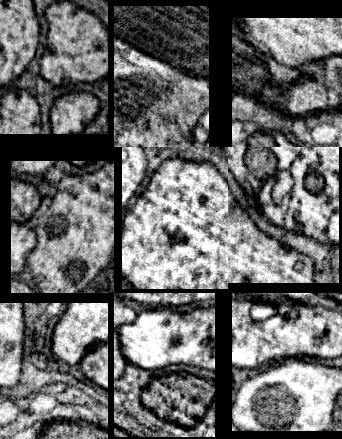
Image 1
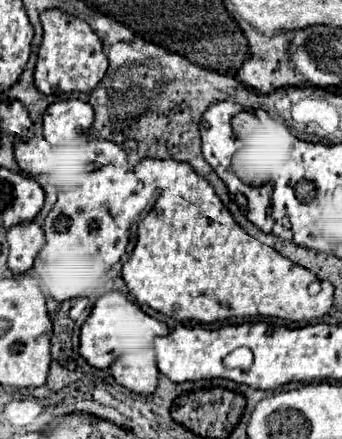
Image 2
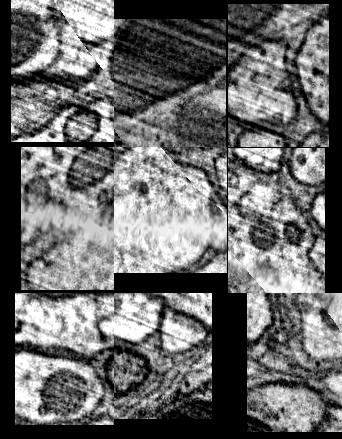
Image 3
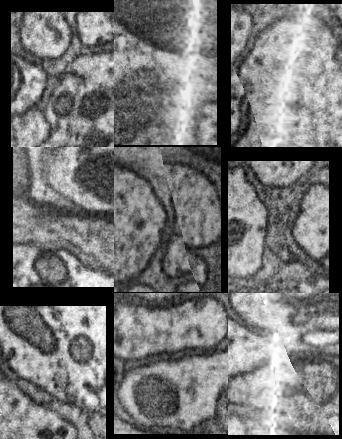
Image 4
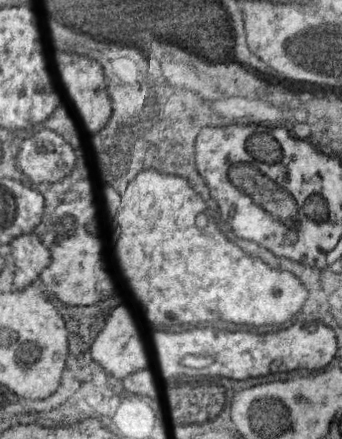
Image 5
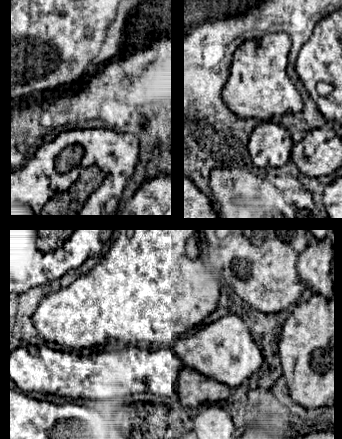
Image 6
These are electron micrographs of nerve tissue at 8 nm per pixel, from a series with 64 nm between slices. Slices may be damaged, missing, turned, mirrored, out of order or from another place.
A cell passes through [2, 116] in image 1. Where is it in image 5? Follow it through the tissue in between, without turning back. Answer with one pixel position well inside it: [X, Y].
[42, 156]

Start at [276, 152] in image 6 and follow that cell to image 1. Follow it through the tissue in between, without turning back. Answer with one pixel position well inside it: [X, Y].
[72, 113]

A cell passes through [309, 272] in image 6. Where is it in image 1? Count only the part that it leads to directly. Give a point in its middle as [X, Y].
[19, 240]

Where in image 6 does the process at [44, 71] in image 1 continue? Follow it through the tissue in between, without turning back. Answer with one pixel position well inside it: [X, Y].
[259, 88]

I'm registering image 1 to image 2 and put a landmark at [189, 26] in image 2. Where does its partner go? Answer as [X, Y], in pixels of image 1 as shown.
[185, 39]

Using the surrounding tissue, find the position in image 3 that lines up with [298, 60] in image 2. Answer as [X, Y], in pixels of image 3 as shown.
[35, 51]

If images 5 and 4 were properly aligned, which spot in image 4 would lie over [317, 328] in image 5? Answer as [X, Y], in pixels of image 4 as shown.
[207, 310]

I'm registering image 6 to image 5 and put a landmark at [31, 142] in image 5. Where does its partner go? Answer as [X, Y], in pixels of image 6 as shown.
[336, 132]

